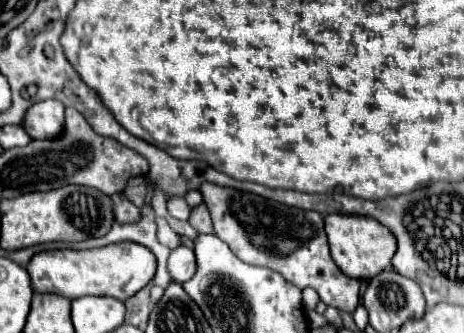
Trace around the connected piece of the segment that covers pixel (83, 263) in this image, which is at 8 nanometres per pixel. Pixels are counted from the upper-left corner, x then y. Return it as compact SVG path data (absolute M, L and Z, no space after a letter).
M118 242L94 250L44 250L34 254L28 262L34 292L58 294L70 300L82 296L110 296L126 302L154 278L154 270L154 254L134 242Z

